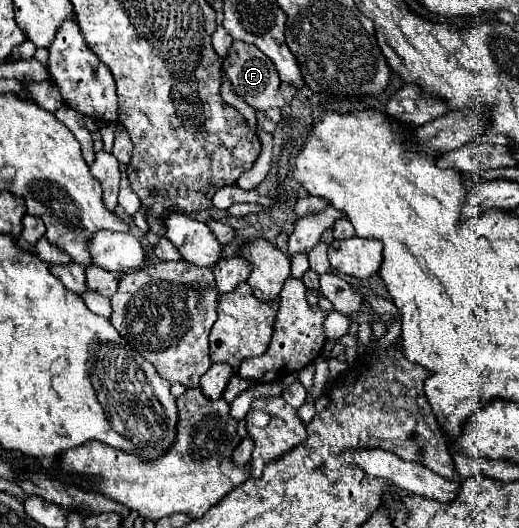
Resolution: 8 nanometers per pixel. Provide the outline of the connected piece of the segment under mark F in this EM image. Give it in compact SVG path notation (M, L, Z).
M242 41L232 43L232 47L230 47L230 51L222 63L222 71L224 71L226 79L230 81L232 89L236 91L236 95L240 95L256 111L258 109L270 109L270 107L282 109L296 95L296 89L290 89L290 85L280 81L280 77L274 69L274 63L264 53L260 53L254 45L248 45Z

